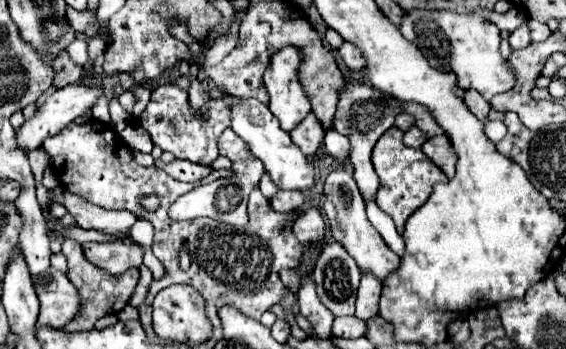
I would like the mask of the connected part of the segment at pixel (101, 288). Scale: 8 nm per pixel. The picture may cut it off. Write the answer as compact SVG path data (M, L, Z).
M65 240L63 242L63 254L65 254L67 262L69 262L67 274L69 274L73 286L77 288L77 292L81 296L81 308L79 308L77 316L69 324L65 324L65 328L59 328L59 330L63 330L63 332L91 330L99 318L103 318L107 314L117 314L119 310L123 310L127 306L127 302L129 302L129 298L131 298L137 282L139 282L139 270L137 268L131 268L129 272L125 272L121 276L109 276L109 274L93 268L85 260L85 256L81 252L81 244L77 244L73 240Z

